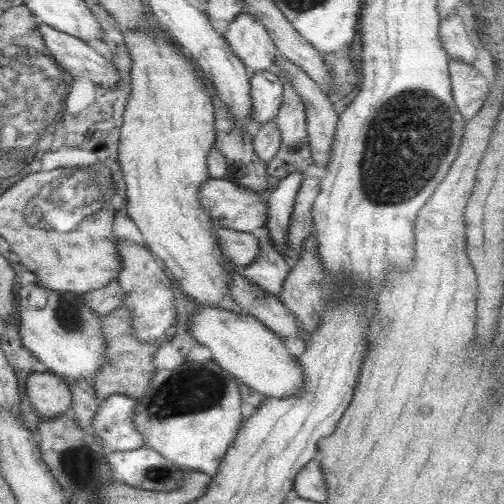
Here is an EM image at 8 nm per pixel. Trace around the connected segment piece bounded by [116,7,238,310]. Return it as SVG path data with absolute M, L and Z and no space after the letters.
M144 8L144 24L146 29L131 29L122 34L125 46L127 47L130 60L130 91L125 104L124 112L122 113L122 123L120 124L120 131L118 134L118 149L117 162L122 174L123 182L125 183L125 214L133 220L133 224L137 226L137 230L141 233L145 248L159 261L162 262L164 270L169 278L173 279L175 286L179 287L181 291L187 295L188 300L193 300L195 306L209 306L209 308L220 308L220 303L225 297L231 299L228 294L228 278L231 273L238 271L237 268L222 257L219 245L214 235L213 226L209 215L201 208L198 201L198 186L204 183L204 180L209 177L206 171L206 156L207 151L214 144L214 136L216 130L214 129L214 117L212 106L212 94L210 88L207 87L198 79L196 68L192 65L192 61L186 57L184 50L182 50L176 42L156 23L148 8Z

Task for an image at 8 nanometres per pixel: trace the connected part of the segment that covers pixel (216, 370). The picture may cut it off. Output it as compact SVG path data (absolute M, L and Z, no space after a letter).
M211 360L205 361L203 364L186 362L181 366L177 366L174 370L155 371L155 374L151 376L149 386L145 387L145 390L139 398L134 399L134 407L132 410L133 426L136 427L136 431L139 432L139 435L141 435L144 447L126 452L111 452L109 456L106 456L105 460L109 465L112 478L114 480L119 480L127 486L141 490L168 491L176 489L180 485L183 473L187 473L188 471L199 471L212 477L216 471L219 461L224 455L224 452L229 448L229 446L231 446L233 438L236 437L237 429L240 428L240 422L242 421L241 410L239 409L240 402L241 399L239 397L238 386L235 383L235 380L231 378L226 371L223 371L219 366L216 366L213 362L211 362Z

